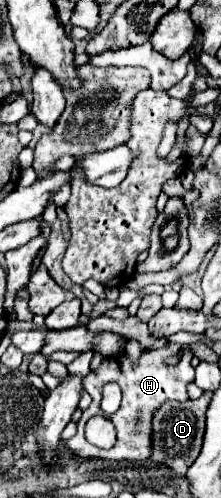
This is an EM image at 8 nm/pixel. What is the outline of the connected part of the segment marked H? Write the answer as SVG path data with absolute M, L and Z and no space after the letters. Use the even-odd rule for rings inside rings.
M171 344L169 348L161 348L161 350L147 350L139 364L137 366L131 366L129 364L129 358L125 354L121 356L115 356L115 358L109 358L107 362L103 360L99 370L97 372L89 372L85 376L85 382L83 382L83 388L91 394L93 402L87 410L83 410L83 416L81 420L77 422L79 428L77 428L77 434L67 440L67 448L77 452L79 456L85 456L85 458L105 458L105 460L147 460L149 454L151 454L151 418L153 418L153 412L165 402L165 400L179 400L179 402L185 402L187 400L187 390L185 386L193 380L195 376L195 368L191 366L191 358L193 354L191 352L183 352L179 362L177 364L167 364L167 358L169 356L177 356L181 354L181 344ZM105 382L117 382L123 390L123 402L121 402L121 408L109 416L109 420L115 424L117 428L117 442L113 448L109 450L101 450L101 448L95 448L93 444L87 444L85 436L83 436L83 430L85 430L85 422L95 416L95 414L103 414L101 410L101 398L103 398L103 384Z

